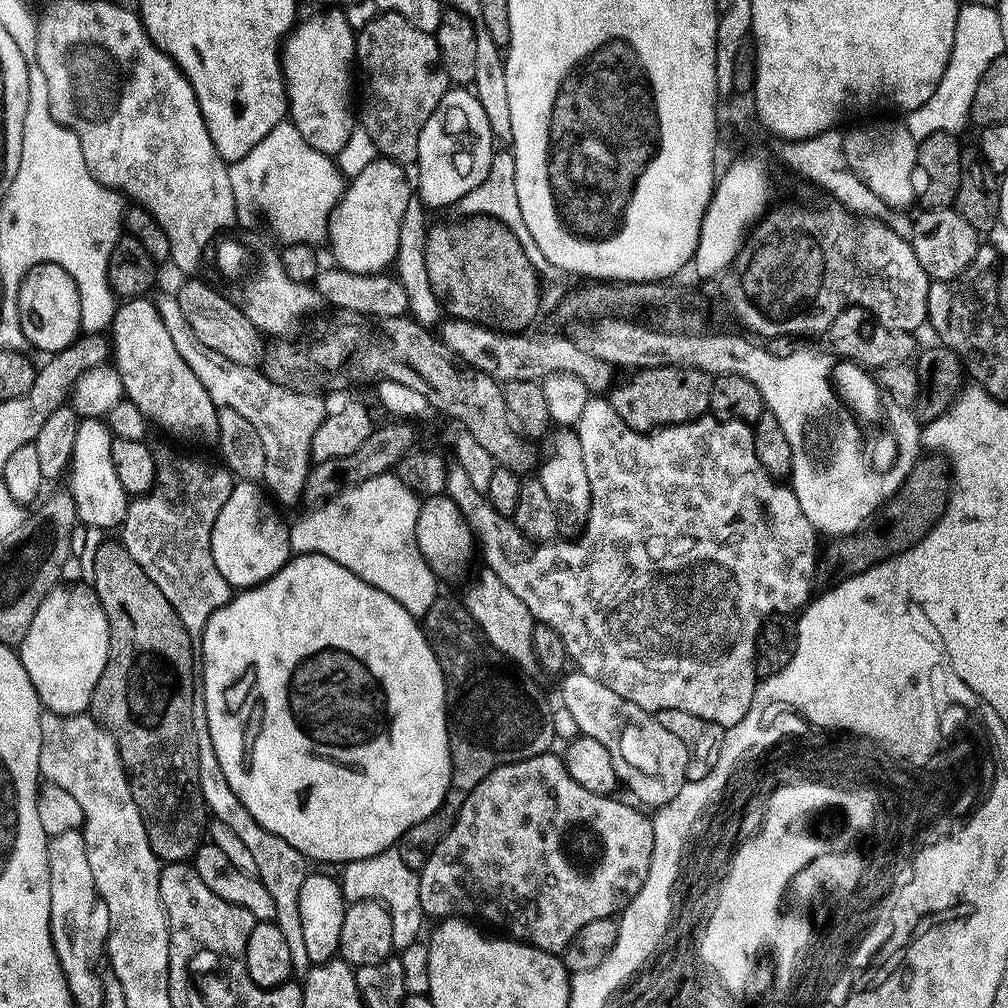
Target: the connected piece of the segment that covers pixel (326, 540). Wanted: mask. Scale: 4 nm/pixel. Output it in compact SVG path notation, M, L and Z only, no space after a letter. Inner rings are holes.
M383 472L380 476L370 478L358 486L339 492L331 500L325 500L313 507L312 512L305 514L301 520L291 521L289 540L292 552L306 554L322 554L358 574L362 582L370 582L378 590L390 594L394 602L398 602L410 615L422 618L430 606L434 606L438 595L436 583L438 577L426 562L422 550L416 541L416 527L420 513L421 497L406 486L392 472Z

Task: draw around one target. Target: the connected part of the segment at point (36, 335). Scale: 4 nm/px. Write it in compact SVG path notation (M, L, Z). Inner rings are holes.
M40 264L36 268L27 269L24 272L24 280L20 283L20 328L24 331L24 339L29 345L41 348L44 354L61 352L66 346L74 343L82 334L80 319L82 318L82 306L78 286L66 270L57 264Z

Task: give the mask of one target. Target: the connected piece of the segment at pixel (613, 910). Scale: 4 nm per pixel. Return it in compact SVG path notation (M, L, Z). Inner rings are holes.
M546 751L541 756L519 760L513 764L504 764L501 768L495 768L487 778L482 781L470 795L464 800L462 810L454 822L454 826L442 838L438 850L430 854L430 862L426 862L424 868L419 869L420 901L425 917L439 922L449 918L472 918L475 912L485 920L483 923L500 924L508 927L507 935L526 944L533 944L535 948L541 948L547 952L563 953L568 943L586 926L586 922L594 922L598 918L607 916L615 917L623 913L630 901L642 890L646 882L647 872L650 870L651 852L654 850L655 830L648 816L644 817L639 812L639 807L631 808L628 804L616 800L615 795L603 796L586 790L586 786L580 786L568 773L563 759L559 755L552 756L551 751Z

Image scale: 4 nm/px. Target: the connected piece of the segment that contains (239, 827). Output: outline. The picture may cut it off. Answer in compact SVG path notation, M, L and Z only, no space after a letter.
M247 819L244 820L235 821L234 827L238 838L242 838L250 854L254 854L254 862L258 865L256 875L260 877L261 882L270 890L270 895L274 897L275 923L280 925L288 949L290 949L293 973L307 973L310 961L306 954L306 941L302 938L302 918L298 914L298 894L302 894L302 882L310 875L309 861L301 852L294 850L290 842L282 842L282 838L270 834L262 826L253 824Z

